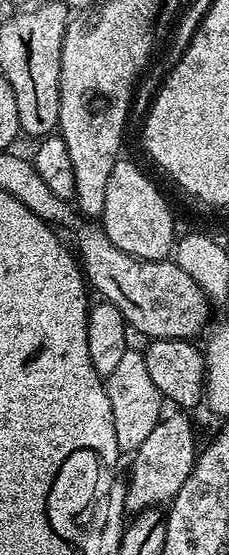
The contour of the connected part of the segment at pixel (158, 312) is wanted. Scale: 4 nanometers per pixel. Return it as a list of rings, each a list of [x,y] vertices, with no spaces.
[[[32,175],[30,179],[29,207],[33,210],[33,214],[37,214],[42,220],[48,221],[60,229],[68,228],[75,235],[76,249],[74,248],[74,251],[77,253],[77,260],[81,265],[86,283],[94,291],[96,288],[103,295],[100,297],[106,303],[117,306],[117,310],[121,310],[121,314],[128,324],[137,327],[151,340],[191,340],[206,326],[207,319],[211,316],[212,301],[201,290],[201,286],[197,286],[197,282],[193,282],[193,278],[189,278],[189,274],[185,274],[185,270],[181,270],[181,266],[175,264],[174,259],[142,260],[136,256],[125,254],[125,250],[113,246],[113,242],[105,234],[102,223],[91,218],[84,218],[77,211],[74,203],[57,198],[57,194],[53,194],[53,190],[49,190],[49,186],[45,186],[45,182],[41,182],[39,176]]]

